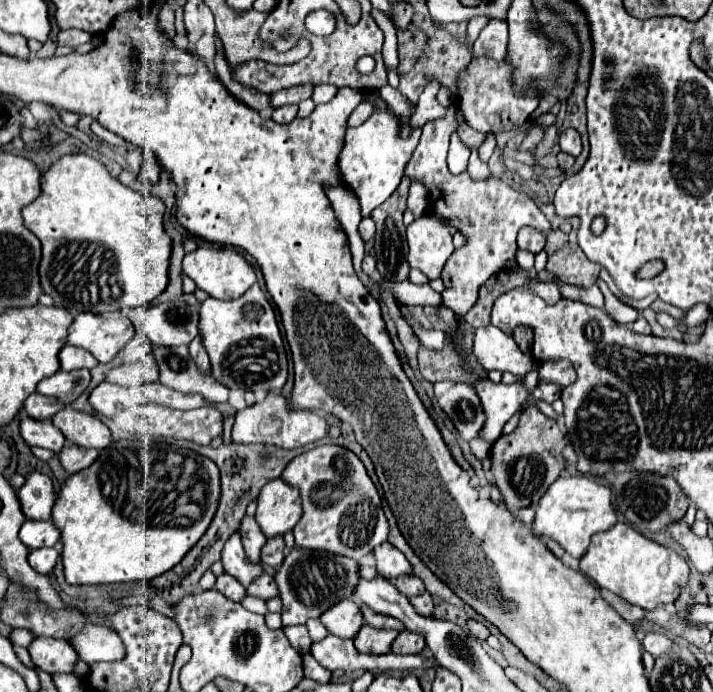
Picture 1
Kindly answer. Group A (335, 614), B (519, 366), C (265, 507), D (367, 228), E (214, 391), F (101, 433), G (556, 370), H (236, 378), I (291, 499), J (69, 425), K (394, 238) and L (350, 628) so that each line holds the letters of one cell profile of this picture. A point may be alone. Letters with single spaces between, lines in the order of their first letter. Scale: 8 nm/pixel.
A L
B
C I
D
E
F J
G
H
K

